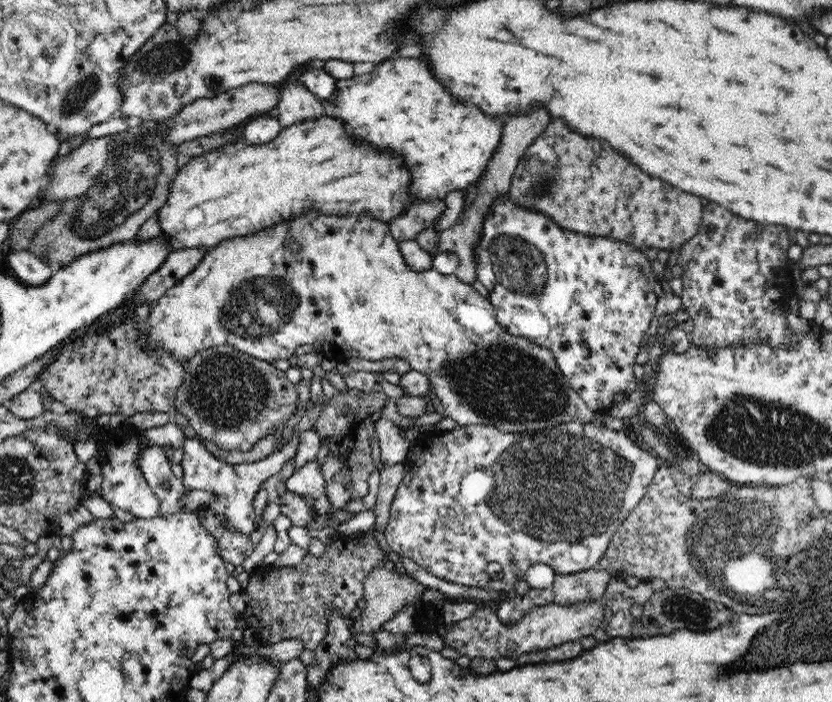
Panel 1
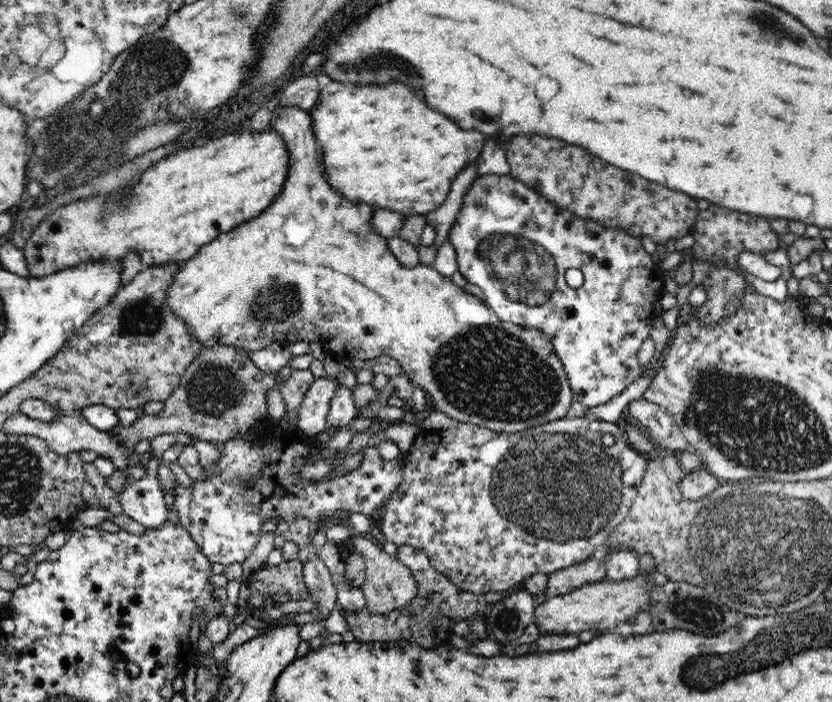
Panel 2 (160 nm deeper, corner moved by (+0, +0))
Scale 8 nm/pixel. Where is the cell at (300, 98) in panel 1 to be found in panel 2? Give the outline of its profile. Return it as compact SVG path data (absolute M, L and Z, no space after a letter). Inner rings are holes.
M282 105L279 108L278 117L273 120L272 129L286 137L286 145L290 151L288 155L292 155L292 168L288 172L288 180L284 184L282 194L258 218L234 228L234 231L224 232L218 239L212 240L212 243L202 246L195 256L181 263L176 279L165 290L166 307L176 315L176 318L184 322L185 330L191 338L197 339L197 342L202 343L202 346L206 348L224 345L246 351L262 350L273 342L286 345L300 340L319 342L326 353L332 353L340 360L346 357L370 360L380 355L388 355L400 363L402 374L408 376L414 386L424 388L430 394L438 411L453 418L454 422L470 423L498 432L520 432L564 418L574 400L574 394L565 376L560 357L544 334L538 330L529 330L528 327L502 322L484 300L467 294L463 287L452 281L451 277L440 275L430 265L412 270L400 264L392 250L388 249L387 238L374 229L374 223L372 223L374 208L371 208L370 204L364 204L363 201L340 198L336 192L330 190L324 176L320 176L324 173L318 158L319 147L315 141L314 119L307 109L299 108L299 105Z

